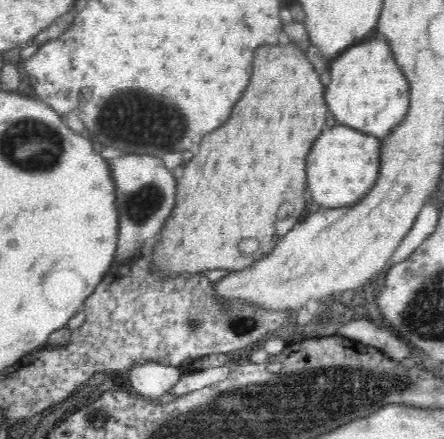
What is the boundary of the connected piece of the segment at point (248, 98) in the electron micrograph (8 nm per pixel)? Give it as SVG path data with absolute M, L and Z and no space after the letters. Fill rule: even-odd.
M279 44L279 46L261 46L259 50L255 50L255 60L253 60L253 78L247 86L247 90L243 92L243 98L235 104L235 110L231 110L231 118L229 122L225 122L223 126L219 126L219 130L213 130L211 134L207 134L207 138L201 140L199 152L189 160L187 168L183 168L183 176L178 179L177 185L177 206L173 210L173 218L167 222L167 226L161 232L161 240L157 242L157 246L153 248L153 260L157 270L167 272L167 274L183 274L183 272L193 272L193 274L201 274L203 270L215 270L215 268L229 268L239 271L251 267L254 262L260 258L267 256L271 252L280 238L283 238L295 224L303 219L307 213L305 208L305 198L303 192L306 190L307 173L305 168L305 158L315 142L315 138L327 128L325 120L327 120L327 106L323 100L323 92L325 86L319 80L317 70L313 68L313 64L307 60L307 54L303 54L303 50L295 50L295 46L291 44ZM251 238L259 244L259 248L255 252L243 252L243 242L251 242Z

